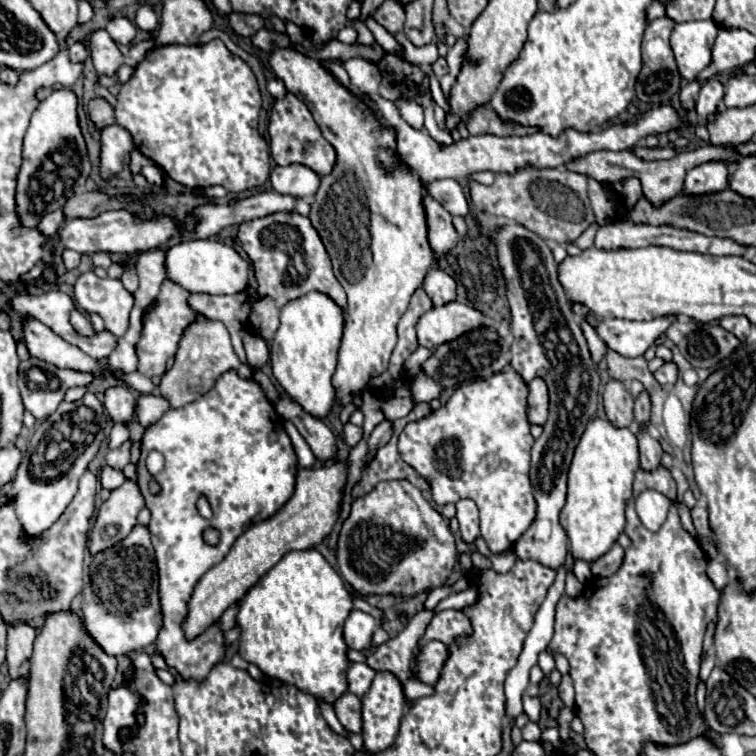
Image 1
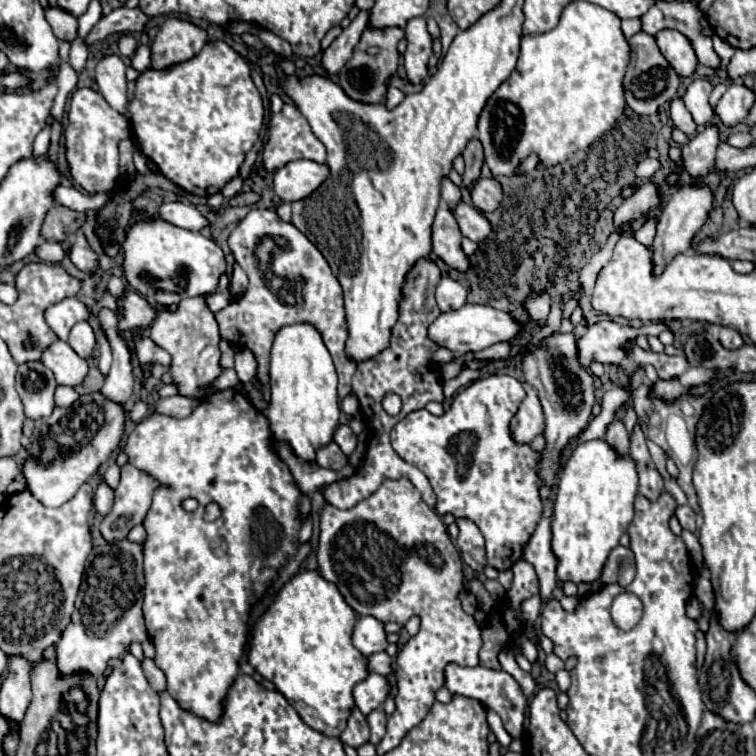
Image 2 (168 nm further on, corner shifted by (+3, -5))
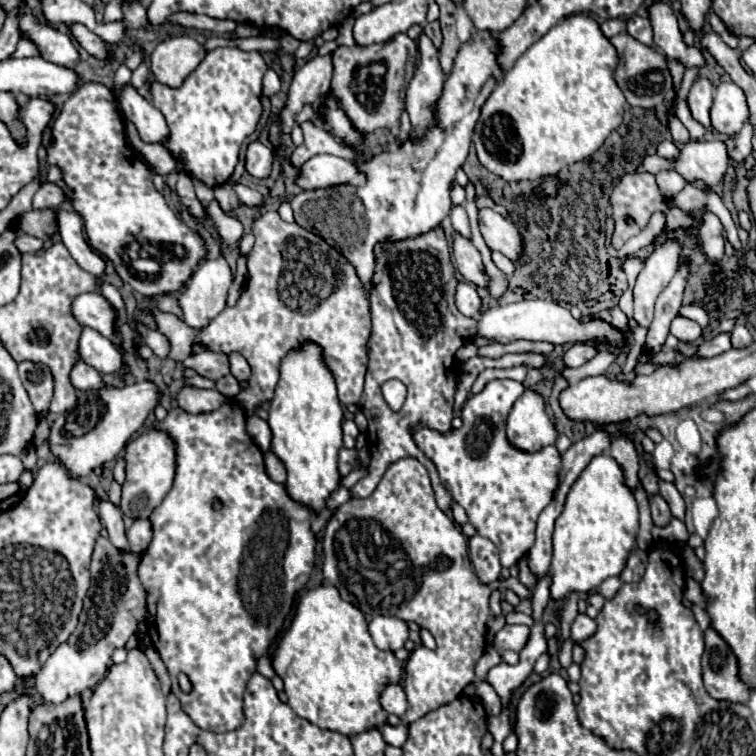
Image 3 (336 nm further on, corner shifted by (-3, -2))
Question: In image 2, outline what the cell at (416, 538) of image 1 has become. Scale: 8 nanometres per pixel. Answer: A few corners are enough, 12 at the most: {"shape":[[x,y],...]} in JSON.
{"shape":[[408,479],[326,505],[318,571],[358,615],[422,625],[378,755],[444,665],[478,665],[460,551]]}

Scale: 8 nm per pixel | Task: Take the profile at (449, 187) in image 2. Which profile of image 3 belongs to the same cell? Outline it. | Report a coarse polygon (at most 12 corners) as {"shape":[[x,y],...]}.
{"shape":[[454,206],[450,220],[456,232],[470,238],[464,206]]}

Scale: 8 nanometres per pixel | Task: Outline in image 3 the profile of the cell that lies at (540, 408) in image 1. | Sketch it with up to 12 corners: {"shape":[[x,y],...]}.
{"shape":[[526,390],[508,416],[506,434],[526,452],[554,444],[558,432],[544,398]]}

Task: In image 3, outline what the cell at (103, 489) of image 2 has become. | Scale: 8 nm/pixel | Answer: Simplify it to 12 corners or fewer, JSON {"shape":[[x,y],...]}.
{"shape":[[100,500],[100,520],[120,550],[130,550],[120,508]]}

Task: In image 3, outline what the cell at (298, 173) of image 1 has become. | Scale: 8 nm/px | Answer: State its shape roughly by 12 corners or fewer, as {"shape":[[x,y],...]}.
{"shape":[[312,156],[298,168],[296,186],[316,190],[366,180],[350,160]]}

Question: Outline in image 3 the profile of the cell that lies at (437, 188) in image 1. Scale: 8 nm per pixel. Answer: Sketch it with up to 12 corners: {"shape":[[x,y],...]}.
{"shape":[[482,208],[480,232],[490,250],[516,262],[522,238],[502,214]]}

